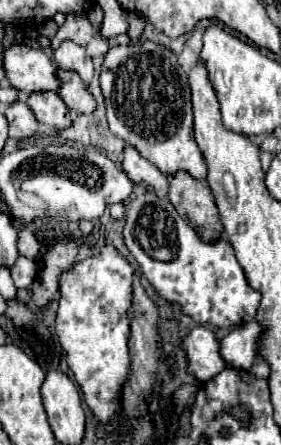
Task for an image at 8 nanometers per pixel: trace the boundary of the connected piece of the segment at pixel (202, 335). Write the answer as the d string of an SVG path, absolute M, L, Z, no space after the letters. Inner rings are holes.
M204 326L190 330L188 338L184 340L184 350L188 354L188 368L200 382L212 380L216 372L226 368L226 362L220 354L220 340Z

